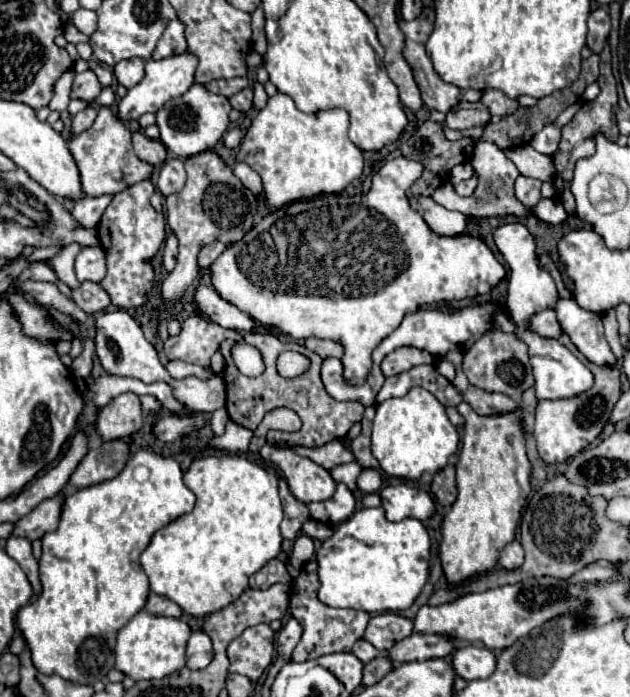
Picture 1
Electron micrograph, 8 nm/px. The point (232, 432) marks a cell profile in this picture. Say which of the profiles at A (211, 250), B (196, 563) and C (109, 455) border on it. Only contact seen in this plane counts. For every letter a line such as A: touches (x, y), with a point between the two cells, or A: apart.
A: apart
B: touches (233, 453)
C: apart

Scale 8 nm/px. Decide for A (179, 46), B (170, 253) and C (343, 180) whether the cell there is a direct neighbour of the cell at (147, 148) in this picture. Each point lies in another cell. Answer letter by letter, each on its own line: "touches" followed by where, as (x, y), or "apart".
A: apart
B: apart
C: apart

